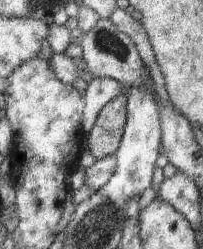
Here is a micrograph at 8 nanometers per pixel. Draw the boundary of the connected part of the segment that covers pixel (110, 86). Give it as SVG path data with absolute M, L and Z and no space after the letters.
M93 78L88 83L88 88L83 97L85 108L83 120L81 121L81 128L85 137L94 127L94 122L98 119L100 110L106 103L110 103L114 97L118 97L122 93L122 89L122 84L119 81L110 78Z

